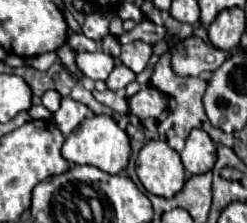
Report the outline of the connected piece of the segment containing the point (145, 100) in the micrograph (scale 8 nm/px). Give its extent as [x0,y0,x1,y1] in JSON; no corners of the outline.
[128,85,166,121]

